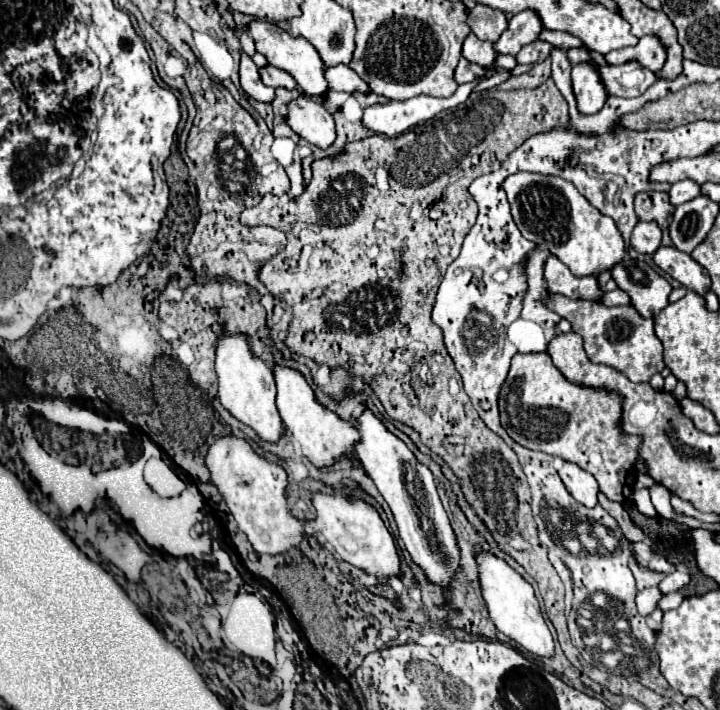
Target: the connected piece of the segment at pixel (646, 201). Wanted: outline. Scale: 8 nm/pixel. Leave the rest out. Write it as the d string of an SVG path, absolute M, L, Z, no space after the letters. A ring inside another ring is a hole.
M666 192L636 194L634 206L636 206L636 216L640 220L654 220L662 230L666 230L668 224L672 222L674 206L670 204Z

